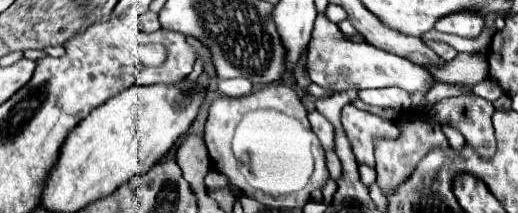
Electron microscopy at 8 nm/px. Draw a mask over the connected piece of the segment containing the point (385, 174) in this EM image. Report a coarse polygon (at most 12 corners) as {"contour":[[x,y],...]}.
{"contour":[[402,121],[398,139],[374,141],[378,185],[390,195],[436,145],[440,123]]}

